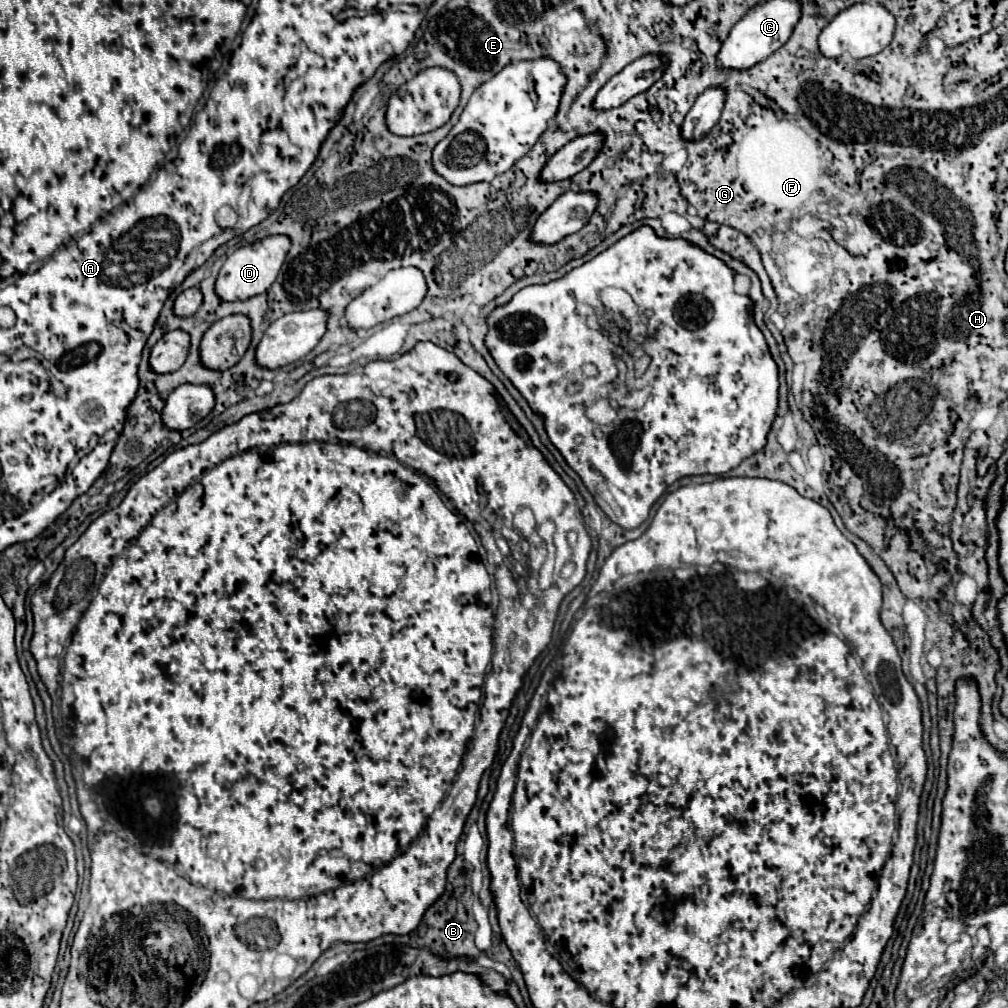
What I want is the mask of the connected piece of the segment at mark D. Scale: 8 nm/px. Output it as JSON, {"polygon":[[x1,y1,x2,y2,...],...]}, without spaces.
{"polygon":[[272,235,252,245,236,249,220,269,220,275,216,279,216,293,224,301,242,301,242,299,250,299,254,295,264,293,276,281,276,275,288,251,290,251,290,237,286,235]]}

